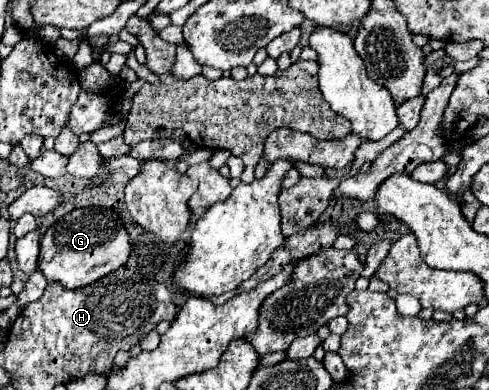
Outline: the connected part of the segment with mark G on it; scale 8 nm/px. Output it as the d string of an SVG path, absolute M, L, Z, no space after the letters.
M77 208L47 228L37 266L49 282L59 282L63 288L83 288L109 272L123 266L129 258L131 242L119 216L105 208Z

